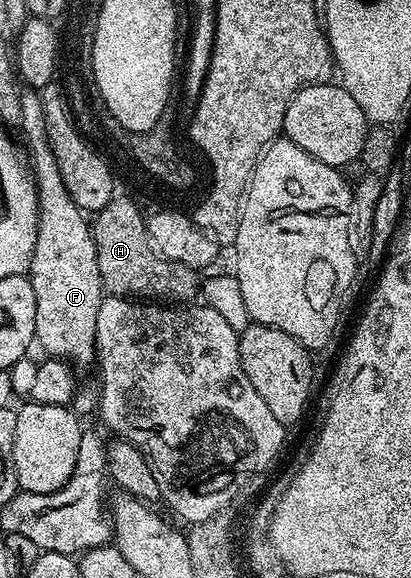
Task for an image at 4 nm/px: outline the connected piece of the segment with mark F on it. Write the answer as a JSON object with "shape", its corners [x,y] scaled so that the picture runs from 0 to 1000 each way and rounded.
{"shape":[[[68,151],[51,159],[54,199],[46,225],[58,227],[58,240],[68,247],[66,266],[73,272],[73,298],[83,308],[90,330],[90,403],[78,455],[63,472],[83,497],[83,531],[88,533],[88,590],[109,604],[119,619],[161,625],[178,635],[236,630],[234,574],[238,573],[238,531],[258,509],[253,491],[238,469],[238,434],[229,420],[229,407],[217,377],[204,363],[170,344],[170,330],[161,330],[161,317],[151,317],[151,296],[141,296],[136,260],[127,256],[127,240],[117,228],[112,206],[112,176],[97,170],[90,156]]]}

